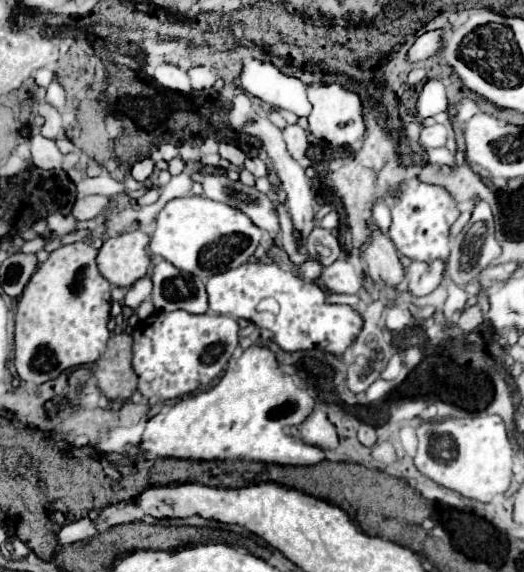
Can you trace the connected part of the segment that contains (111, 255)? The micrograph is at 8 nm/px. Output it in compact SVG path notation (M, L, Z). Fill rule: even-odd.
M127 231L119 237L107 239L97 255L101 275L117 287L131 287L147 275L151 265L147 245L149 235L143 231Z

